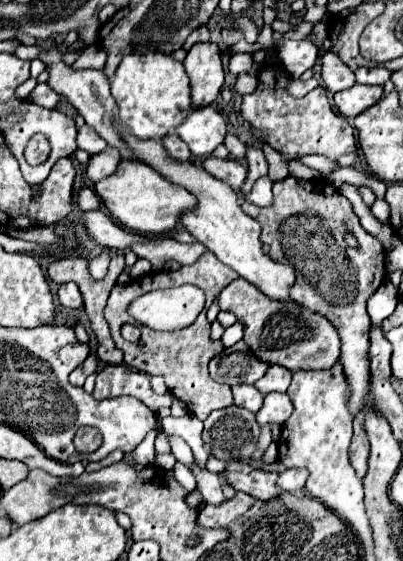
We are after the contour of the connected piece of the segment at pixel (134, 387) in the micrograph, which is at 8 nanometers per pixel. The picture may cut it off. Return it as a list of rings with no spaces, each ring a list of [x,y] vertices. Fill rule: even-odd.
[[[109,364],[97,374],[93,398],[107,400],[117,396],[133,396],[153,412],[161,406],[171,406],[171,396],[159,396],[157,392],[153,392],[149,380],[149,374],[133,370],[125,364]]]

